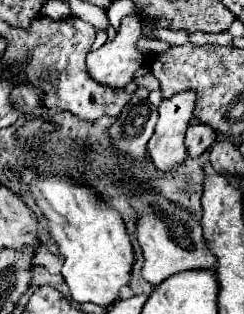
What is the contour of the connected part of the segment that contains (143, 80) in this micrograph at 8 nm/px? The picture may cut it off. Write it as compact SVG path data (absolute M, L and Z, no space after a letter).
M140 68L138 76L136 76L136 84L142 86L142 88L148 88L148 90L158 90L160 88L158 78L148 68Z

